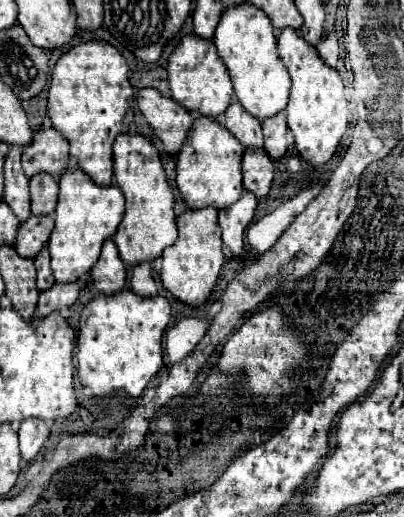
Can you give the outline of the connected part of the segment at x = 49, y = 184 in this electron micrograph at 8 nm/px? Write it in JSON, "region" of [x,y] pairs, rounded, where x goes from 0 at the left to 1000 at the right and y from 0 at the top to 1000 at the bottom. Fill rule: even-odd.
{"region":[[[97,335],[77,346],[77,416],[106,420],[106,416],[131,416],[136,400],[141,400],[141,346],[116,338],[116,335]]]}

